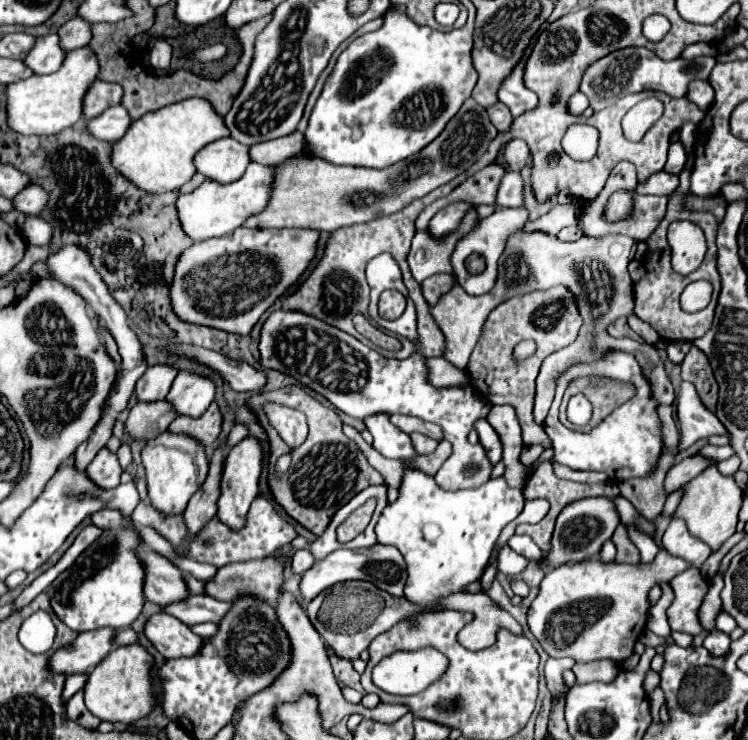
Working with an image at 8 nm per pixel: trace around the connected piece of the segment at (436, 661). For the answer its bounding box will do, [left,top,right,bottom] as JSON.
[374,649,446,695]

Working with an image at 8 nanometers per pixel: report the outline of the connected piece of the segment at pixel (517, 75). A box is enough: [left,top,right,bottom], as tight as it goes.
[498,63,538,115]

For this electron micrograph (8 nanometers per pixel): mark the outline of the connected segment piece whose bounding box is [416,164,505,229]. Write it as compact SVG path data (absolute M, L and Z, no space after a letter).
M492 164L474 173L470 179L466 179L462 185L456 187L448 196L442 197L440 201L434 201L428 205L420 217L416 219L416 229L426 229L428 221L448 204L457 201L467 201L478 206L481 204L494 205L496 189L500 183L500 177L505 170L499 166L499 170L492 171Z

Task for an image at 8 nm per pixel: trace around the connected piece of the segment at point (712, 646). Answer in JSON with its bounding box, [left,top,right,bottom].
[704,631,730,655]

